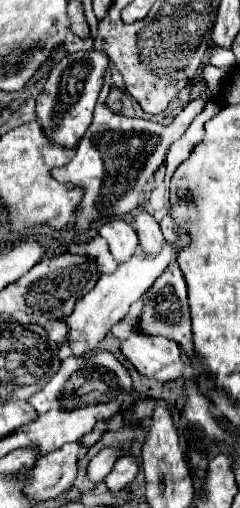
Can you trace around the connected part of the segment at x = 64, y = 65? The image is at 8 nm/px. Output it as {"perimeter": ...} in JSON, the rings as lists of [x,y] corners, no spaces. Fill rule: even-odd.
{"perimeter":[[[102,50],[76,52],[60,60],[48,76],[44,92],[36,98],[36,118],[40,120],[46,138],[62,148],[76,148],[92,120],[92,110],[108,70],[108,56]]]}

